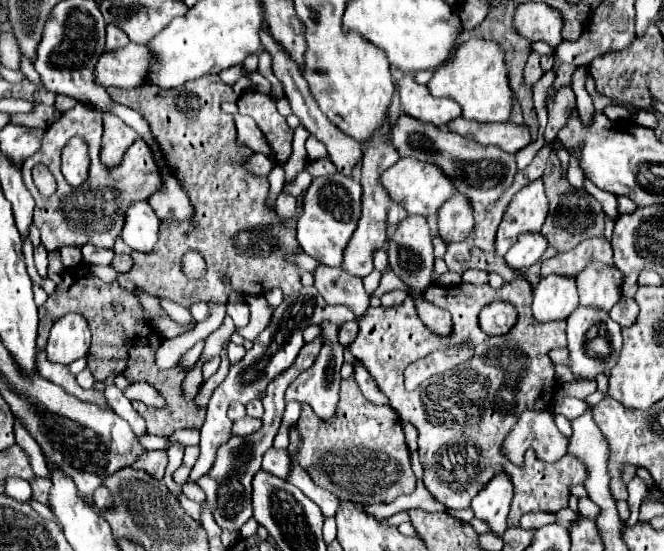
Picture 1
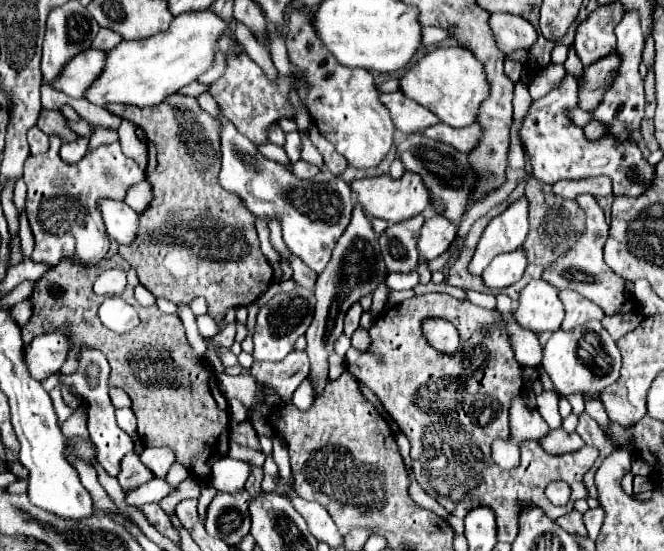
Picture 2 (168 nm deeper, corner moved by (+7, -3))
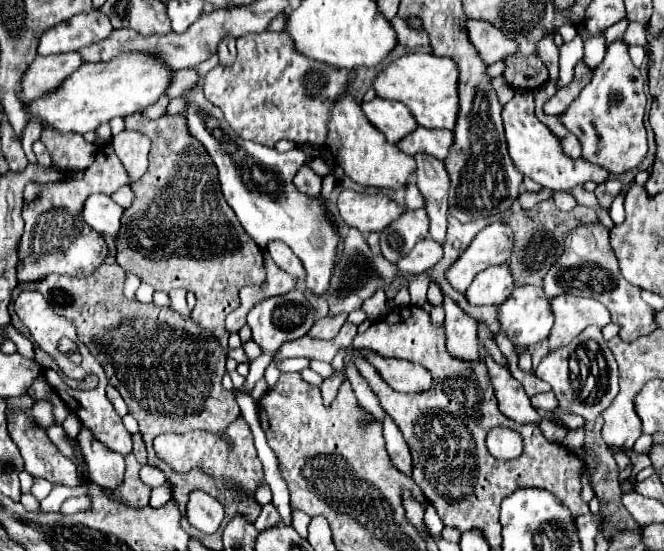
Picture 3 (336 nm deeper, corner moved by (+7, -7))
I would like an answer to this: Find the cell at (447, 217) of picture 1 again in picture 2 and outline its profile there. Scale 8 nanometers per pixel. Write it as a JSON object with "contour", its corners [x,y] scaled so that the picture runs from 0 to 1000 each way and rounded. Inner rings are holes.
{"contour":[[[652,390],[640,401],[631,437],[628,437],[628,456],[640,470],[655,470],[664,459],[676,452],[688,423],[688,412],[670,397],[667,390]]]}

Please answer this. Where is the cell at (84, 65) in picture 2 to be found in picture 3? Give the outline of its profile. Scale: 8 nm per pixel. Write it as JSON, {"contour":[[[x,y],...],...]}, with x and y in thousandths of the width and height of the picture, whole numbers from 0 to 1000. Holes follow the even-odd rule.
{"contour":[[[95,96],[95,100],[77,100],[77,103],[56,103],[53,114],[41,125],[41,136],[35,136],[35,180],[44,187],[50,180],[62,180],[65,172],[74,172],[125,118],[122,100],[113,96]]]}

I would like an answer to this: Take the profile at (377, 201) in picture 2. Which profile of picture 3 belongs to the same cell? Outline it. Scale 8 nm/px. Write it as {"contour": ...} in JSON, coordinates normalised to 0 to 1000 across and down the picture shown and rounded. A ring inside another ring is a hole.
{"contour":[[[532,343],[514,347],[508,376],[514,397],[547,423],[577,419],[586,405],[592,405],[613,383],[598,365],[586,361],[580,350],[553,354],[553,350],[538,350]]]}

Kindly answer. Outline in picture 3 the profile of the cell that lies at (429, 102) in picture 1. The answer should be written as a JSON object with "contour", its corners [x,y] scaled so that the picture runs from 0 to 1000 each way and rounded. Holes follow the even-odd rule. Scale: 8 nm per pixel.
{"contour":[[[565,176],[562,183],[547,187],[547,205],[571,238],[580,241],[586,260],[601,260],[601,252],[631,230],[631,223],[622,216],[622,205],[601,183]]]}

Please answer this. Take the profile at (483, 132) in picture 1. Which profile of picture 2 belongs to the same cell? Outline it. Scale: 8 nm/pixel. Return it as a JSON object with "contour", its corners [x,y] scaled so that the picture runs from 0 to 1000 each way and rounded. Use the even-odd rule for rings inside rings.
{"contour":[[[658,223],[658,227],[649,227],[637,238],[640,249],[646,252],[655,252],[655,256],[664,256],[664,260],[673,260],[679,267],[685,267],[688,274],[709,274],[712,263],[721,256],[724,249],[724,234],[715,230],[715,223],[709,223],[709,230],[673,230],[670,223]]]}

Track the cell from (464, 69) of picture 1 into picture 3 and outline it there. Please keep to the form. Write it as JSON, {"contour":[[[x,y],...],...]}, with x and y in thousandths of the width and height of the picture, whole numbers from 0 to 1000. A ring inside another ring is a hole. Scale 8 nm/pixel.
{"contour":[[[625,93],[580,122],[565,151],[568,176],[610,187],[625,209],[628,223],[649,234],[685,234],[691,209],[691,122],[676,103],[652,100],[649,93]]]}

